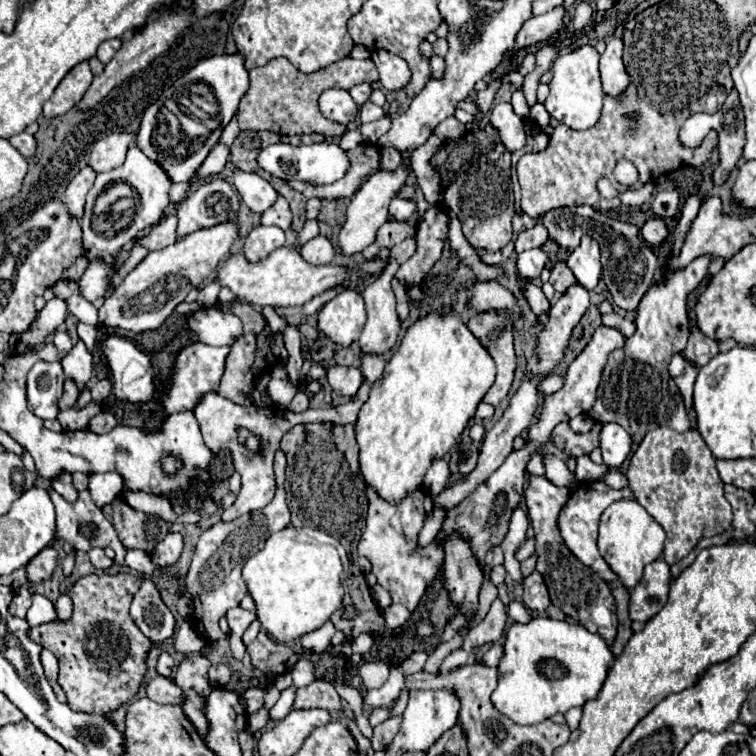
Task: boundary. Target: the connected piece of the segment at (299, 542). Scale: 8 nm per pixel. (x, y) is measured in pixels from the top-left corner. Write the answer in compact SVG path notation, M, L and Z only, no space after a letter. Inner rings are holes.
M288 525L280 533L272 533L264 549L244 565L244 581L256 603L256 615L262 627L276 641L290 643L324 625L342 605L344 589L340 575L346 559L348 555L342 543L320 529L296 529Z

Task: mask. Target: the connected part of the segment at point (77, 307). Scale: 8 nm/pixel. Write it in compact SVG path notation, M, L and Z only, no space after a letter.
M76 287L76 291L68 299L68 313L78 317L82 323L96 325L96 321L98 321L98 309L90 301L84 301L84 297L80 293L80 287Z

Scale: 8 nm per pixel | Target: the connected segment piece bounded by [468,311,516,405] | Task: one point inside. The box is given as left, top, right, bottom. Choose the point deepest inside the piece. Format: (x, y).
(495, 332)

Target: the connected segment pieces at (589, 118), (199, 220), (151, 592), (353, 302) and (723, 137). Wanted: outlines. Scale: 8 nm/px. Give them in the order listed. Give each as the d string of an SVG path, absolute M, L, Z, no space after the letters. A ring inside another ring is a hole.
M584 45L576 51L558 55L552 65L554 79L550 81L550 95L546 99L546 111L550 117L558 119L570 129L590 129L596 125L602 113L602 101L604 91L600 85L600 73L598 73L598 51L592 45Z
M212 179L212 181L202 183L194 193L188 195L186 201L178 205L178 231L176 233L178 237L184 237L184 235L194 233L196 229L208 229L218 223L228 223L228 221L234 221L238 213L240 213L240 201L234 189L230 187L230 183L224 179ZM214 193L224 195L224 199L228 199L230 203L230 211L226 211L224 215L208 213L206 199Z
M144 579L140 589L136 591L130 615L148 639L152 639L152 635L156 635L156 639L168 639L170 635L174 635L176 629L174 615L162 603L160 593L156 591L150 579Z
M346 289L328 301L318 313L318 329L336 345L348 347L360 337L366 323L366 309L362 295Z
M732 89L728 99L724 101L722 109L718 113L714 113L712 117L714 117L714 129L718 131L718 137L720 137L720 143L718 143L720 161L712 173L712 183L722 185L728 181L730 173L736 169L736 163L740 161L744 143L746 143L744 113L742 113L740 101L738 101L736 89Z

